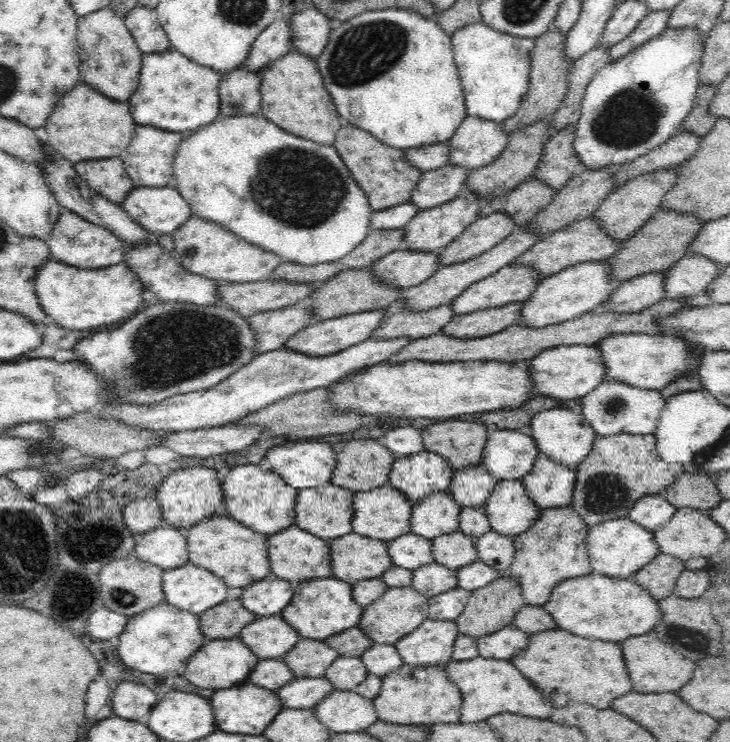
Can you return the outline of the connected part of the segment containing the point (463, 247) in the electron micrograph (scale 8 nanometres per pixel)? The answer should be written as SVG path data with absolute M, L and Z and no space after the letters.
M504 211L478 217L454 242L440 251L441 266L456 264L480 256L494 248L516 228L514 219Z

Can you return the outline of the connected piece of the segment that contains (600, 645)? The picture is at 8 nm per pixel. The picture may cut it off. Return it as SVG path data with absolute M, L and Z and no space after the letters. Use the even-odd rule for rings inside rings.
M548 630L530 636L528 648L514 653L510 661L540 690L554 706L566 706L570 700L586 702L596 708L608 708L610 702L632 690L622 650L616 642L586 640L562 630ZM556 656L556 664L554 664Z

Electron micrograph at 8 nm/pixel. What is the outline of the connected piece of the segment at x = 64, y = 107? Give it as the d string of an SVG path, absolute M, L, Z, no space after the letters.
M76 84L74 90L64 94L47 118L45 129L48 143L60 156L77 163L94 159L111 159L124 152L134 136L134 120L126 102L110 102L90 88L89 84Z

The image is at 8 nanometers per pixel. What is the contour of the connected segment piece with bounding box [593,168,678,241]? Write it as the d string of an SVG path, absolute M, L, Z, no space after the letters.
M662 169L651 173L646 173L636 178L626 181L614 191L612 191L598 206L594 217L602 225L602 229L616 241L628 240L634 236L659 209L660 202L664 200L664 194L672 190L672 186L678 180L678 170Z

